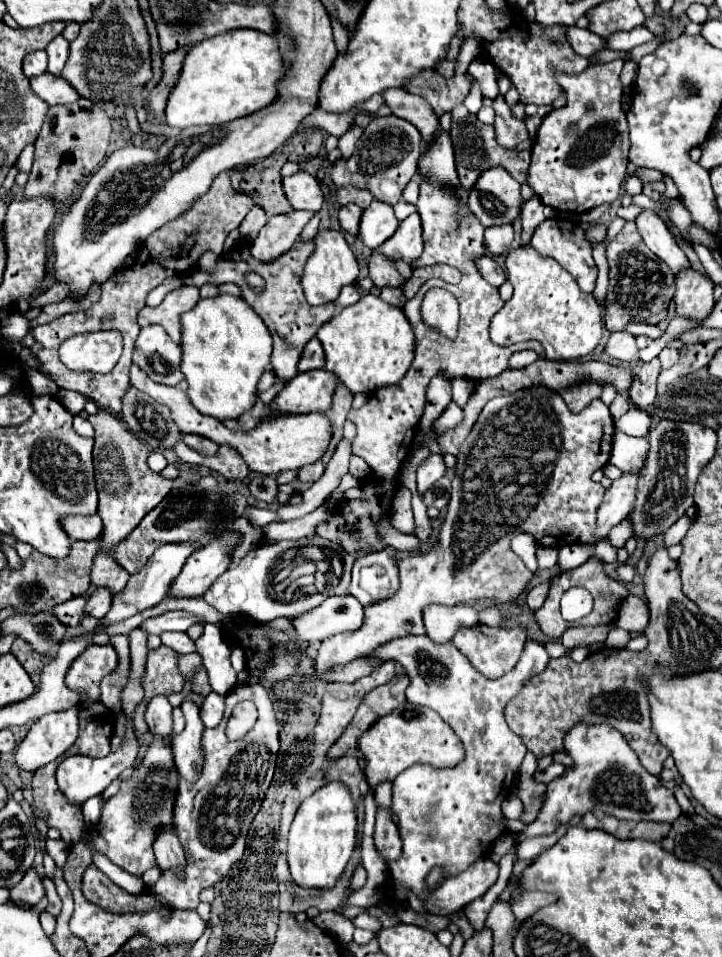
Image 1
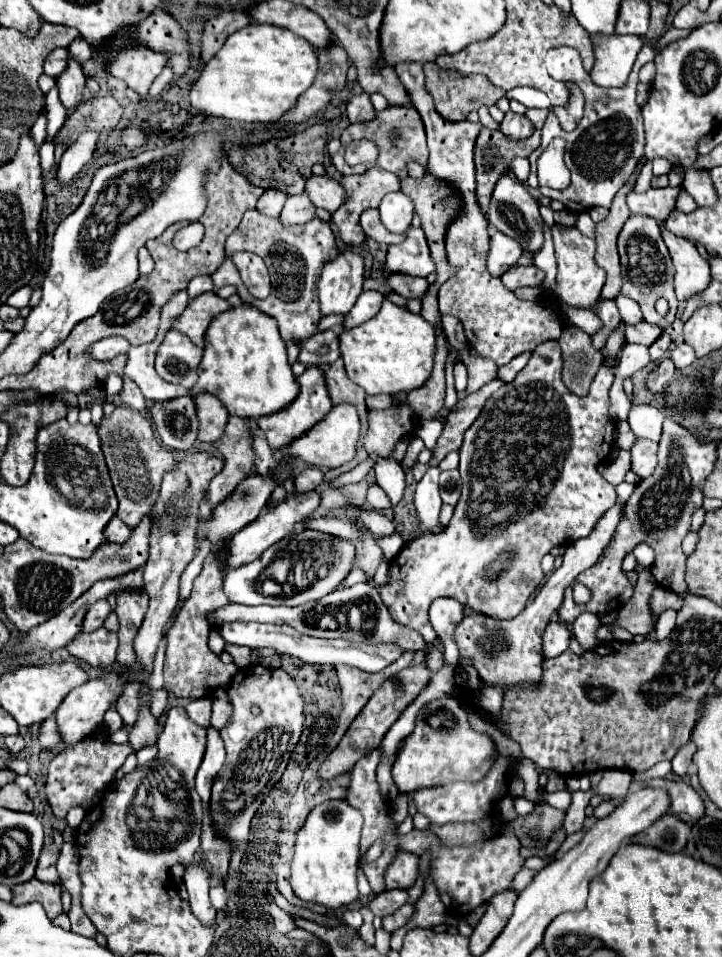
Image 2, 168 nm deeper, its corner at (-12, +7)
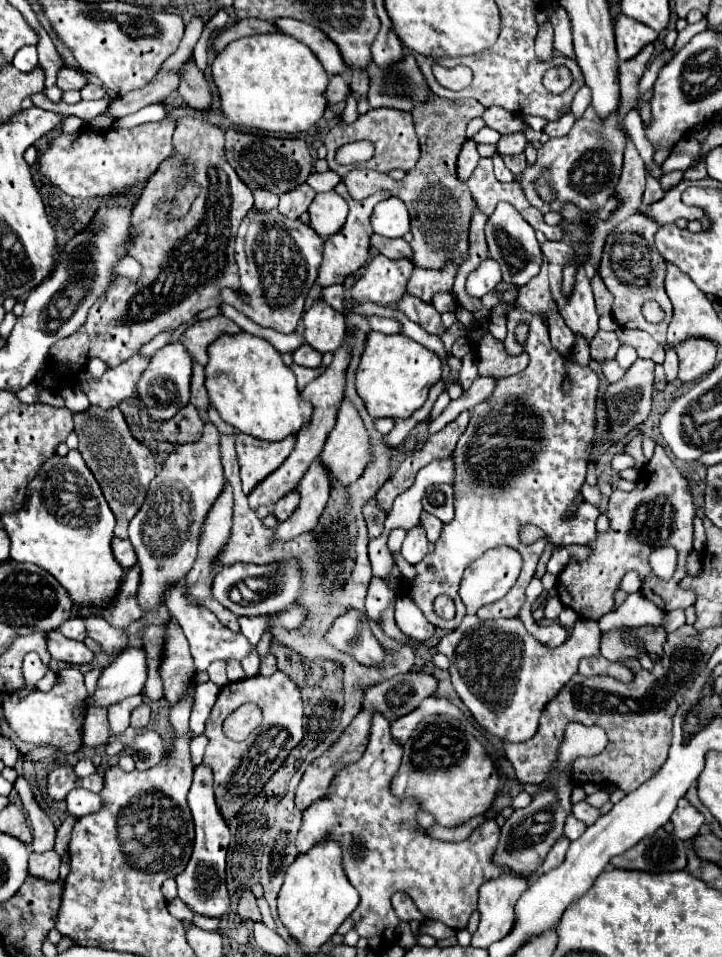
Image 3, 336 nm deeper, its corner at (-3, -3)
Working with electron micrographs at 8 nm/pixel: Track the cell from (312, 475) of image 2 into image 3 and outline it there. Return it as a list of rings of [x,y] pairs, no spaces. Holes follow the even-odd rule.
[[[297,489],[291,491],[291,493],[287,493],[287,495],[283,495],[283,497],[277,501],[275,509],[273,509],[277,521],[285,521],[285,519],[297,509],[297,503],[299,503],[299,491],[297,491]]]

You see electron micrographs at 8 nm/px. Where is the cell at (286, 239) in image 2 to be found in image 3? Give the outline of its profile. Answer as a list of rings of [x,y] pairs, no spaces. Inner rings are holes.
[[[273,209],[273,211],[261,213],[261,215],[257,215],[257,213],[247,215],[241,221],[239,233],[235,239],[235,257],[237,257],[237,265],[241,271],[241,289],[245,293],[249,293],[251,301],[249,301],[249,305],[245,305],[237,297],[237,293],[231,289],[221,289],[221,299],[225,303],[233,305],[237,311],[241,311],[243,315],[247,315],[249,319],[253,319],[259,325],[269,325],[273,329],[279,329],[281,333],[293,333],[297,329],[297,323],[303,317],[307,295],[319,275],[319,267],[323,261],[323,239],[309,225],[301,223],[299,219],[289,221],[277,209]]]

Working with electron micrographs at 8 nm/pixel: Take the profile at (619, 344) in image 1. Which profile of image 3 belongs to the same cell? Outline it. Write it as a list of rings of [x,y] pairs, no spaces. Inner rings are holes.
[[[619,327],[615,333],[617,333],[617,337],[619,337],[619,341],[623,345],[635,347],[635,351],[637,351],[637,355],[641,359],[651,359],[655,363],[663,363],[661,351],[665,351],[665,349],[649,333],[645,333],[645,331],[631,331],[631,329],[623,329],[623,327]]]

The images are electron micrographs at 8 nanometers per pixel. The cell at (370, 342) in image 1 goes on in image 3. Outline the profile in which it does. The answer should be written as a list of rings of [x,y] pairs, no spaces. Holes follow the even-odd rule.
[[[371,331],[365,339],[361,361],[355,373],[355,389],[363,399],[367,413],[379,417],[407,419],[413,411],[423,407],[427,391],[441,379],[441,359],[431,349],[419,345],[405,335],[385,335]]]

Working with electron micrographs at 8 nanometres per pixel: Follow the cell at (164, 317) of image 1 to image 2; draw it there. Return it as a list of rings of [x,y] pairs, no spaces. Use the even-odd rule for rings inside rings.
[[[202,293],[196,297],[186,311],[174,321],[174,329],[182,331],[186,337],[190,337],[192,343],[198,347],[204,347],[204,335],[212,321],[212,317],[228,311],[232,305],[224,299],[220,299],[216,293]]]

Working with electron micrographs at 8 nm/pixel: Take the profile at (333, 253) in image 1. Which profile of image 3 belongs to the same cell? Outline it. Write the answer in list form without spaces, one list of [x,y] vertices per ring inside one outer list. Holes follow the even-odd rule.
[[[315,297],[303,315],[305,341],[319,353],[337,351],[345,337],[345,315],[335,311],[323,297]]]

